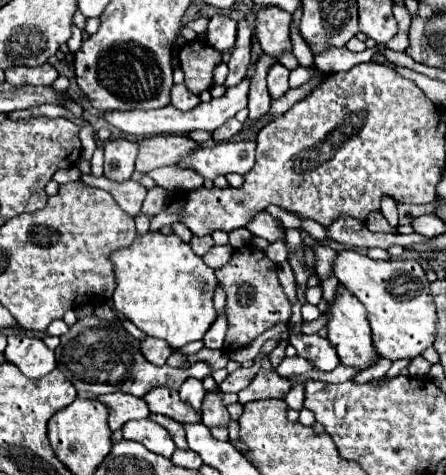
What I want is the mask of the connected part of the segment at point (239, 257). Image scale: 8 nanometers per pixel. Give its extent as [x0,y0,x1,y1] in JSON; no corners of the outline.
[215,245,291,351]

